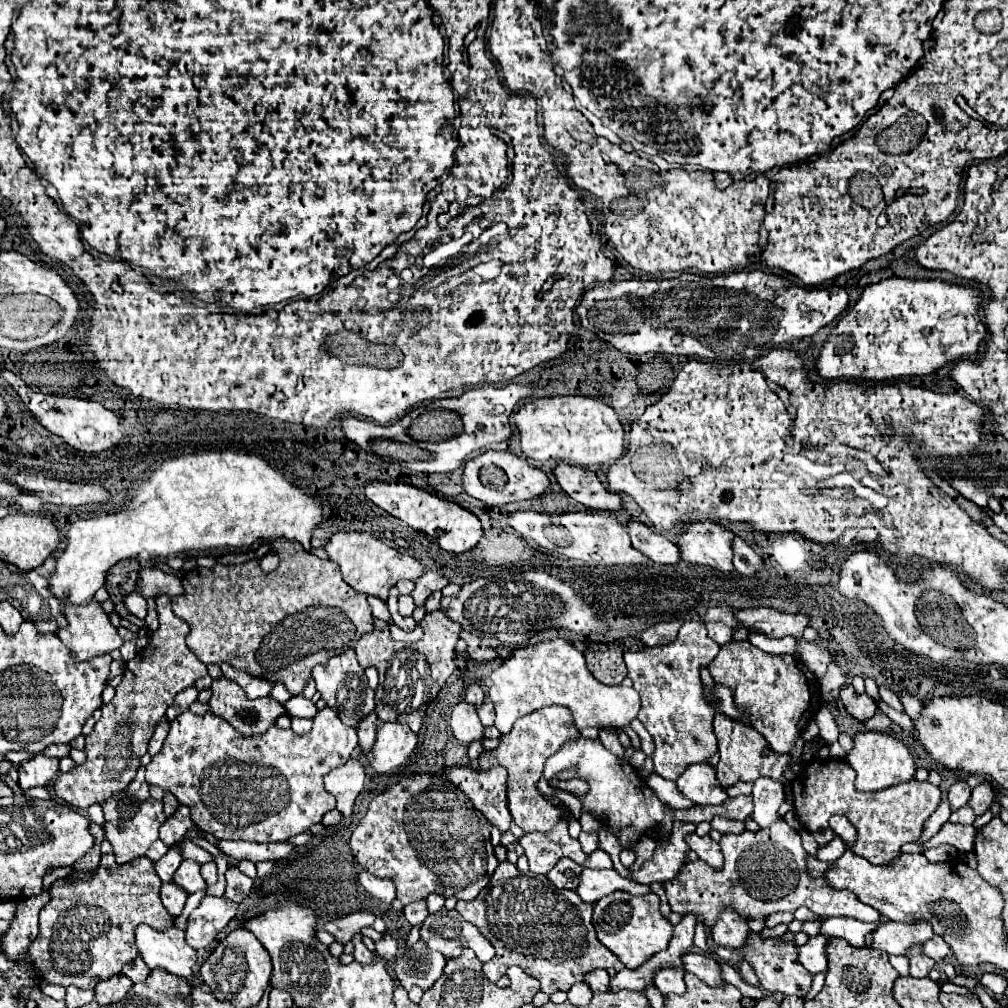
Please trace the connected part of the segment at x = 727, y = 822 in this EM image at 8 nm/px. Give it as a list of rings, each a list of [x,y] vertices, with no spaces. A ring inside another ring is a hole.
[[[715,816],[710,822],[711,828],[719,833],[741,833],[745,831],[745,823],[741,821],[733,821],[733,819],[725,819],[725,817]]]

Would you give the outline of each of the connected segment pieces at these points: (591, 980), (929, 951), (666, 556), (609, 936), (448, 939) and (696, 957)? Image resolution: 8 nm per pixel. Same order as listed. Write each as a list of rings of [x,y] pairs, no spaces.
[[[593,969],[593,971],[589,971],[589,975],[585,975],[585,981],[593,989],[593,993],[605,993],[605,991],[609,991],[611,977],[605,969]]]
[[[933,935],[933,939],[929,939],[929,941],[923,943],[923,951],[925,951],[925,955],[929,955],[931,959],[941,961],[941,959],[945,959],[945,957],[951,953],[951,947],[949,947],[939,935]]]
[[[629,521],[629,535],[631,535],[631,545],[641,553],[645,553],[655,563],[675,565],[681,559],[679,547],[673,541],[669,541],[659,533],[653,533],[647,525],[639,521]]]
[[[613,891],[611,895],[605,895],[595,903],[593,911],[593,925],[599,941],[607,949],[611,949],[625,967],[637,969],[649,957],[663,951],[673,935],[673,925],[667,919],[663,919],[659,907],[661,903],[655,893],[631,895],[627,891]]]
[[[439,911],[429,915],[421,925],[421,939],[429,947],[429,951],[439,951],[447,959],[461,955],[465,947],[473,949],[475,955],[487,963],[493,959],[493,945],[479,933],[479,929],[465,919],[457,911]]]
[[[687,953],[683,955],[683,965],[685,965],[685,971],[697,975],[709,987],[725,985],[725,979],[721,977],[721,965],[713,957],[705,957],[699,953]]]

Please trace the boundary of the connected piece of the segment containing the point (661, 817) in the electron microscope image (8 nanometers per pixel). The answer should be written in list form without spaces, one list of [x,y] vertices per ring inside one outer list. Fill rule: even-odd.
[[[579,737],[575,743],[565,743],[553,757],[547,759],[543,777],[551,783],[553,779],[559,779],[559,773],[565,769],[573,769],[577,777],[589,785],[587,795],[577,797],[583,803],[583,813],[595,815],[605,827],[609,827],[621,847],[629,847],[629,843],[639,841],[649,831],[657,831],[657,847],[669,843],[671,825],[677,821],[677,811],[661,803],[645,779],[637,775],[637,771],[625,759],[619,759],[607,751],[599,739]]]

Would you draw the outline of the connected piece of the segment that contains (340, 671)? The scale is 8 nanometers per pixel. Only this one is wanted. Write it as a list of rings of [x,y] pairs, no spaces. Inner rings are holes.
[[[353,649],[345,651],[343,655],[331,657],[325,665],[313,667],[313,679],[315,679],[317,691],[321,693],[321,699],[327,703],[327,707],[337,711],[339,719],[345,725],[357,727],[361,723],[361,719],[365,719],[365,715],[373,713],[373,709],[375,709],[375,691],[367,685],[365,671],[359,665]]]

